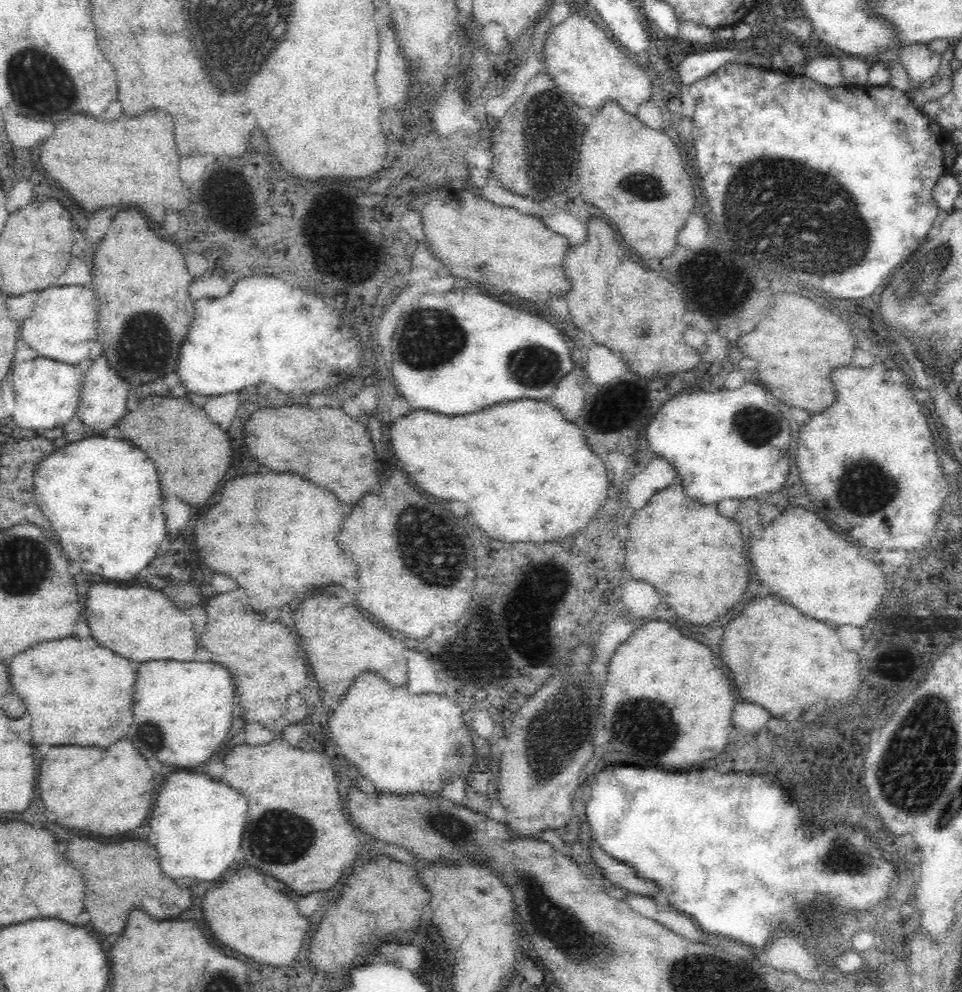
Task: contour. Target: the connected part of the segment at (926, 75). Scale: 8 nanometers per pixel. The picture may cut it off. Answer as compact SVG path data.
M912 44L902 48L901 58L910 75L911 86L920 90L920 86L929 81L930 77L938 71L941 53L931 51L924 44Z

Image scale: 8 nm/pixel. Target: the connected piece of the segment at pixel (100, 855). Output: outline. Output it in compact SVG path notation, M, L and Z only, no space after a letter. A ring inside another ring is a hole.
M72 836L66 846L66 858L84 876L86 900L94 902L94 906L86 906L86 910L90 912L92 924L98 932L120 934L128 912L134 908L144 910L156 920L166 920L176 918L180 910L186 910L190 906L190 890L178 886L172 878L162 874L156 850L150 842L144 840L98 842L90 838Z

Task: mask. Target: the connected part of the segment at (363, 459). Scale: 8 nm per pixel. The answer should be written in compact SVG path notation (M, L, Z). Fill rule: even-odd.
M302 404L260 406L244 422L244 442L250 454L274 472L296 472L330 490L338 500L354 504L364 492L377 490L374 448L365 426L352 420L342 408L308 408Z

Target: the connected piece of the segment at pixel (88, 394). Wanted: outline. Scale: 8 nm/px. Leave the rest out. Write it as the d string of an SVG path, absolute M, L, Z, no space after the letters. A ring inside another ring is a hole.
M100 356L92 360L82 384L80 402L76 412L77 418L85 426L89 426L94 434L103 434L107 429L114 427L116 421L128 411L126 406L128 390L130 390L128 382L122 378L118 369L110 365L108 359Z

